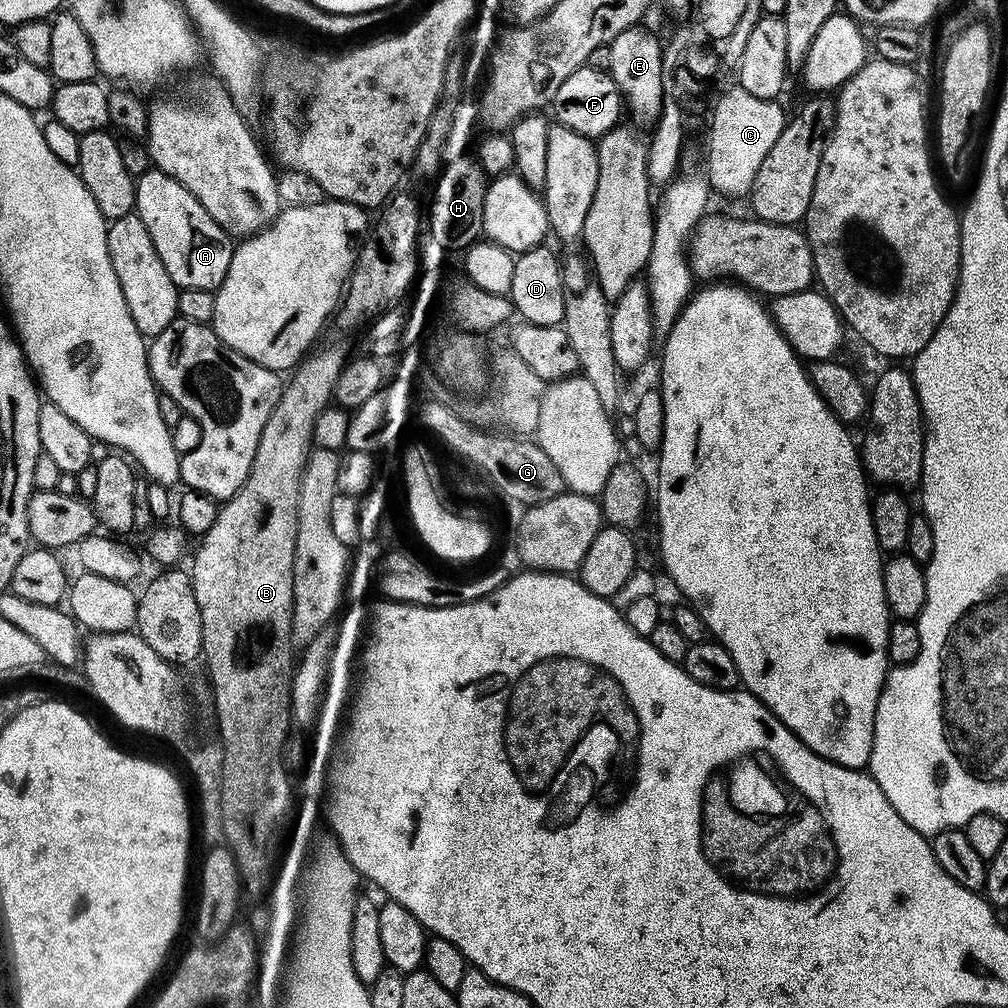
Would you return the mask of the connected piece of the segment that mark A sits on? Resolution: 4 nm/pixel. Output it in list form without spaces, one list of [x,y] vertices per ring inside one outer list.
[[[155,168],[141,176],[139,173],[134,212],[145,223],[154,241],[155,252],[179,289],[215,289],[220,286],[232,257],[231,237],[180,182]]]

